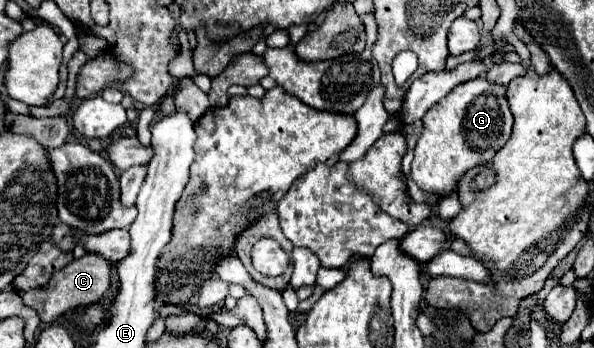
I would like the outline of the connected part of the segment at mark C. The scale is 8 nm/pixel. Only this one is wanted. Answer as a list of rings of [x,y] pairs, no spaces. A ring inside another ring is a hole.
[[[86,254],[80,260],[72,260],[68,266],[58,270],[46,286],[20,292],[20,298],[24,300],[26,306],[36,310],[42,322],[50,324],[70,308],[96,302],[108,290],[108,286],[110,286],[110,262],[104,260],[100,254]]]

